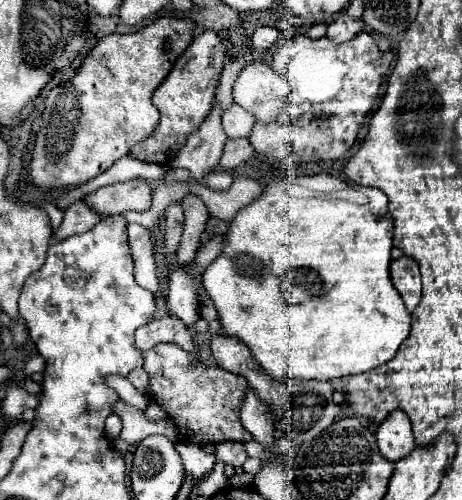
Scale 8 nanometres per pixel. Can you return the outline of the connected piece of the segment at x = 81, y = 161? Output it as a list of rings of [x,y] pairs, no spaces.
[[[158,18],[154,24],[134,34],[112,34],[102,38],[86,58],[84,66],[72,76],[72,82],[68,80],[68,84],[60,84],[50,90],[42,128],[36,136],[32,162],[28,168],[28,180],[42,190],[84,184],[126,156],[134,144],[148,138],[150,132],[158,126],[158,110],[152,104],[152,94],[168,76],[176,58],[192,42],[194,28],[196,24],[192,20]]]

